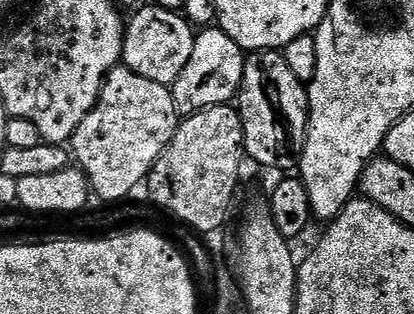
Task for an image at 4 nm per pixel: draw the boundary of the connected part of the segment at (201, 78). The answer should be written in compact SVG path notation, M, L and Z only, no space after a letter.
M208 26L196 32L194 50L190 50L190 62L182 66L182 74L170 86L181 117L192 116L195 112L210 106L227 104L237 99L244 73L245 49L239 48L218 26Z

